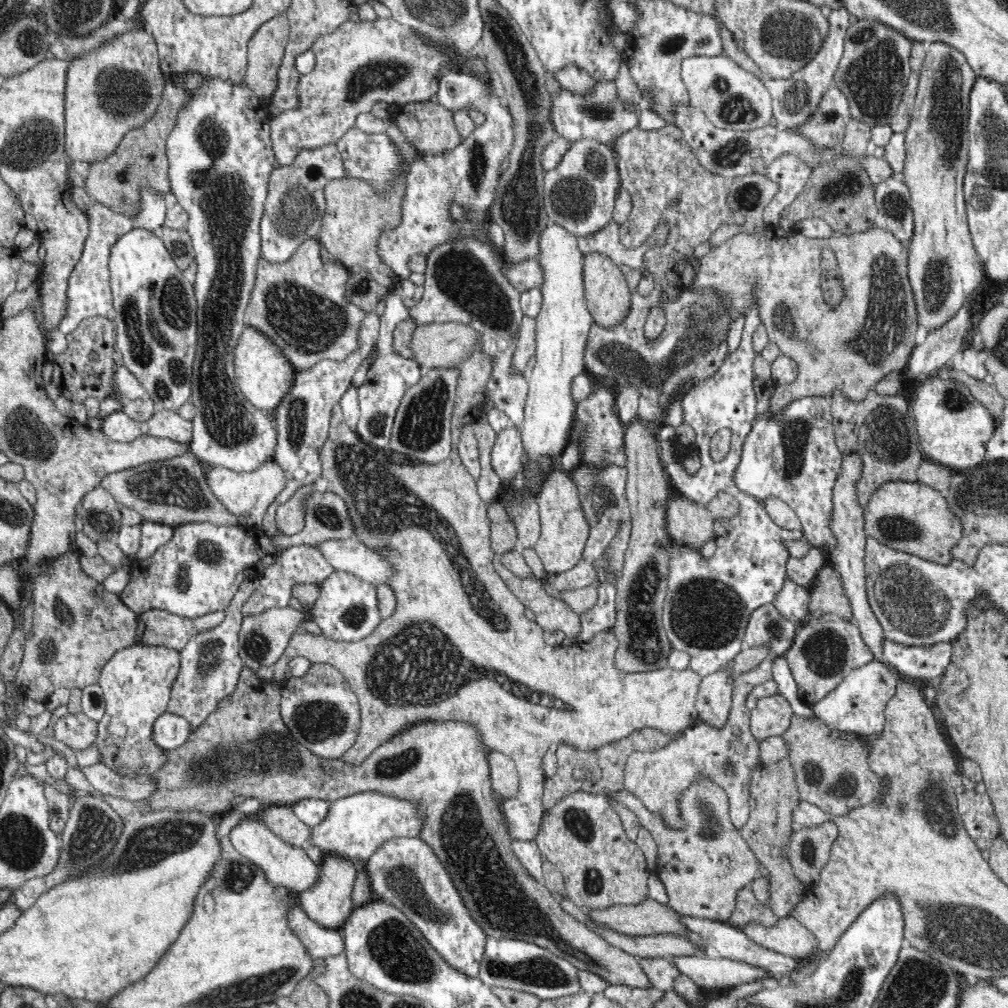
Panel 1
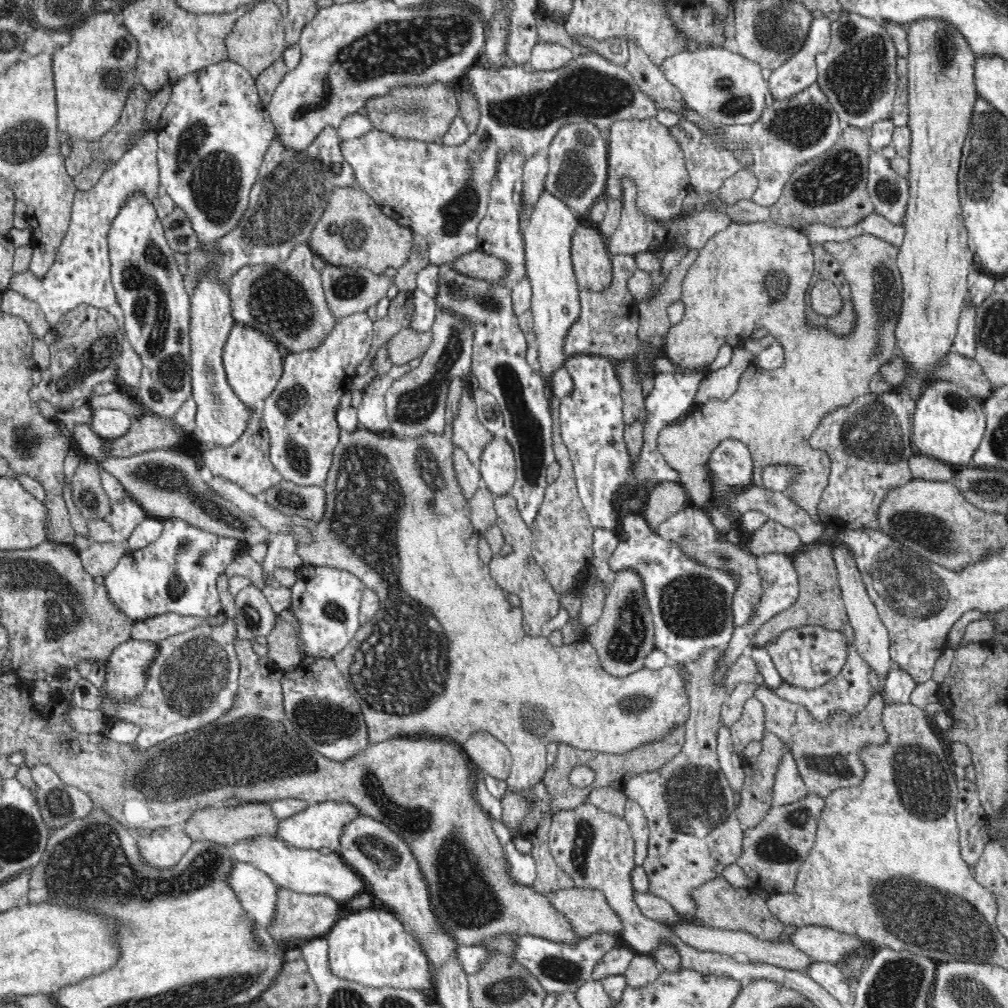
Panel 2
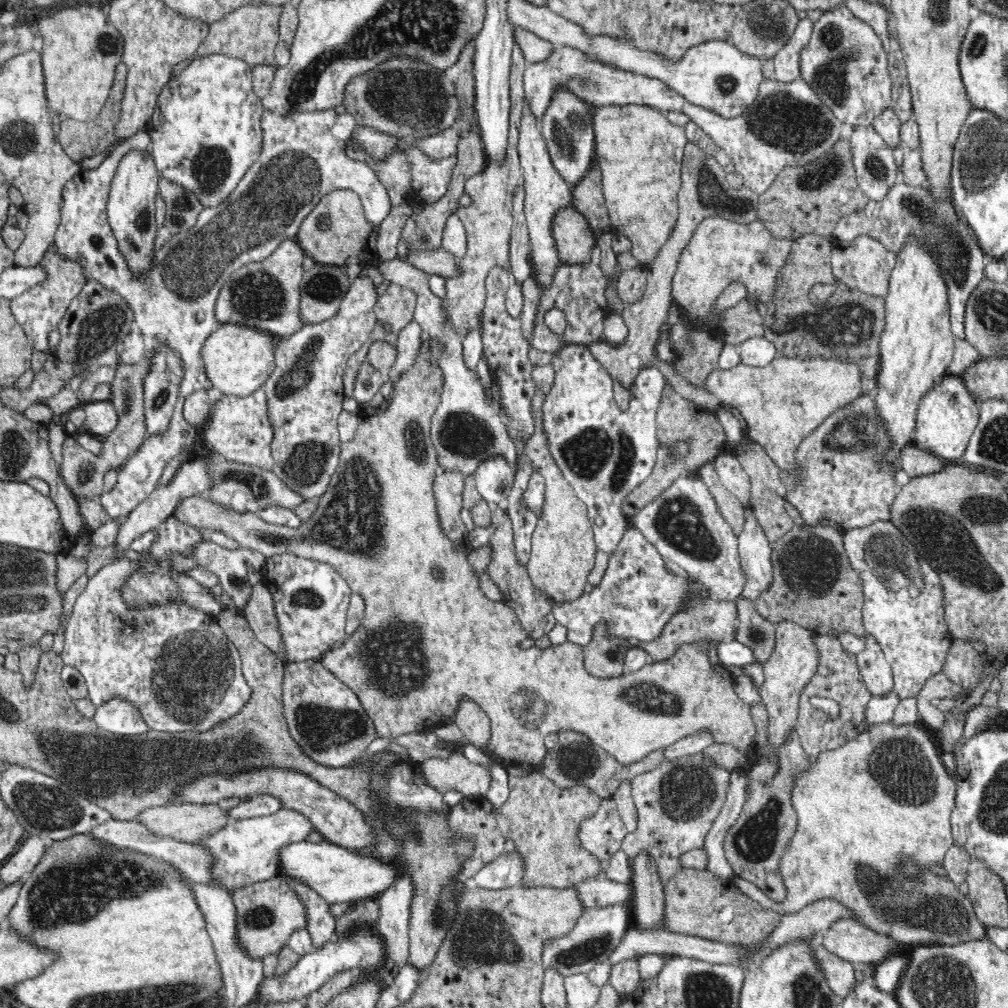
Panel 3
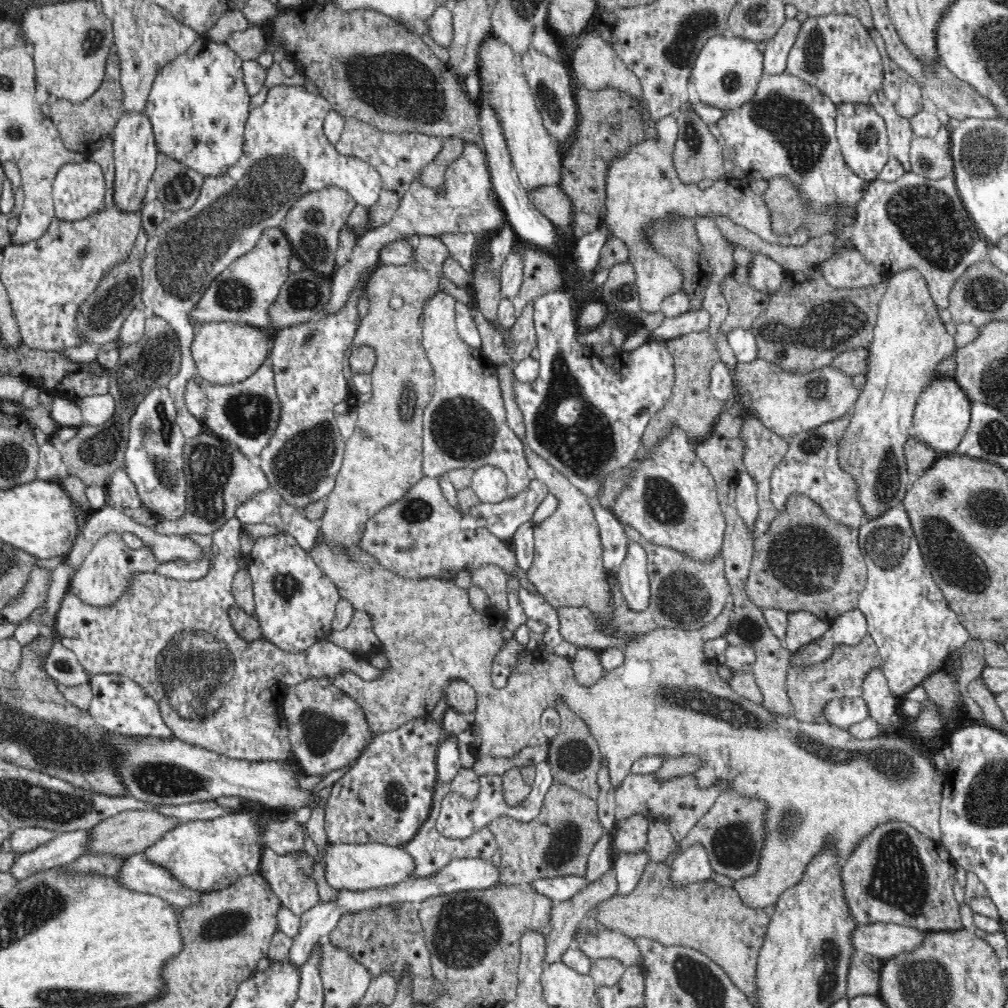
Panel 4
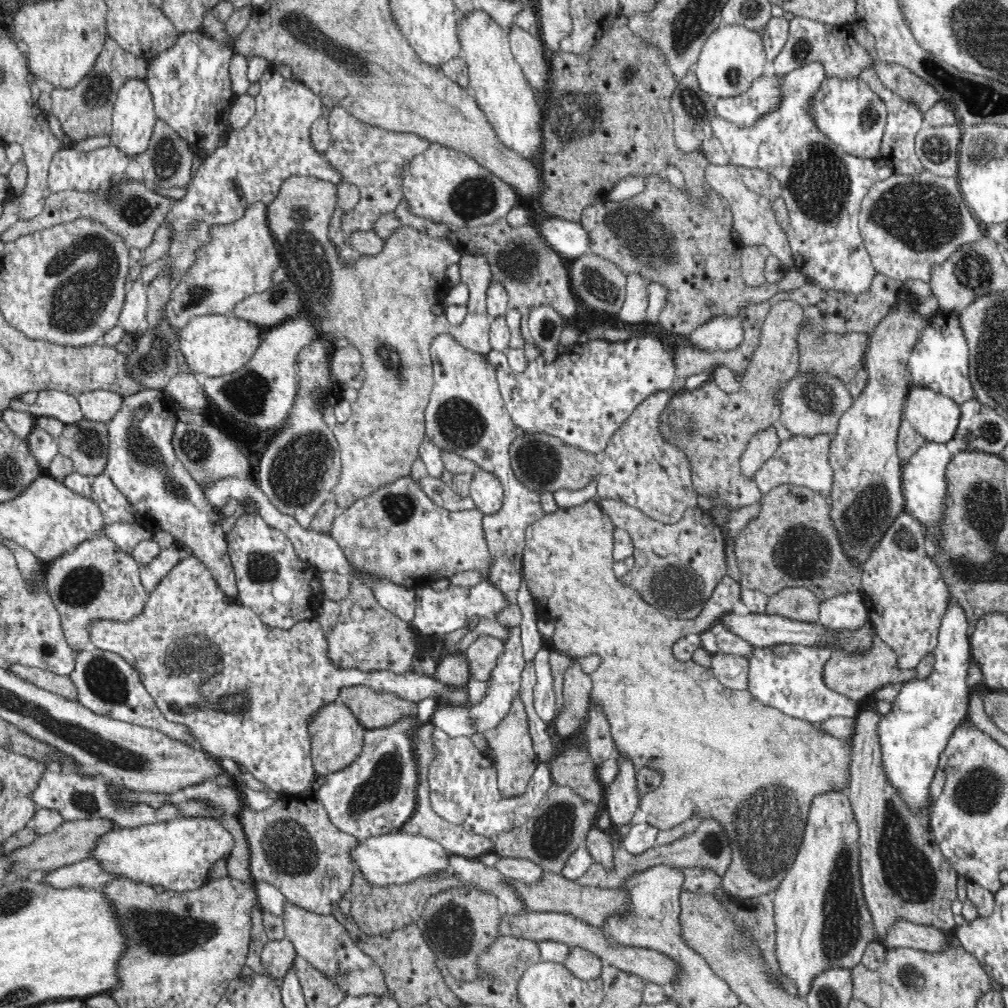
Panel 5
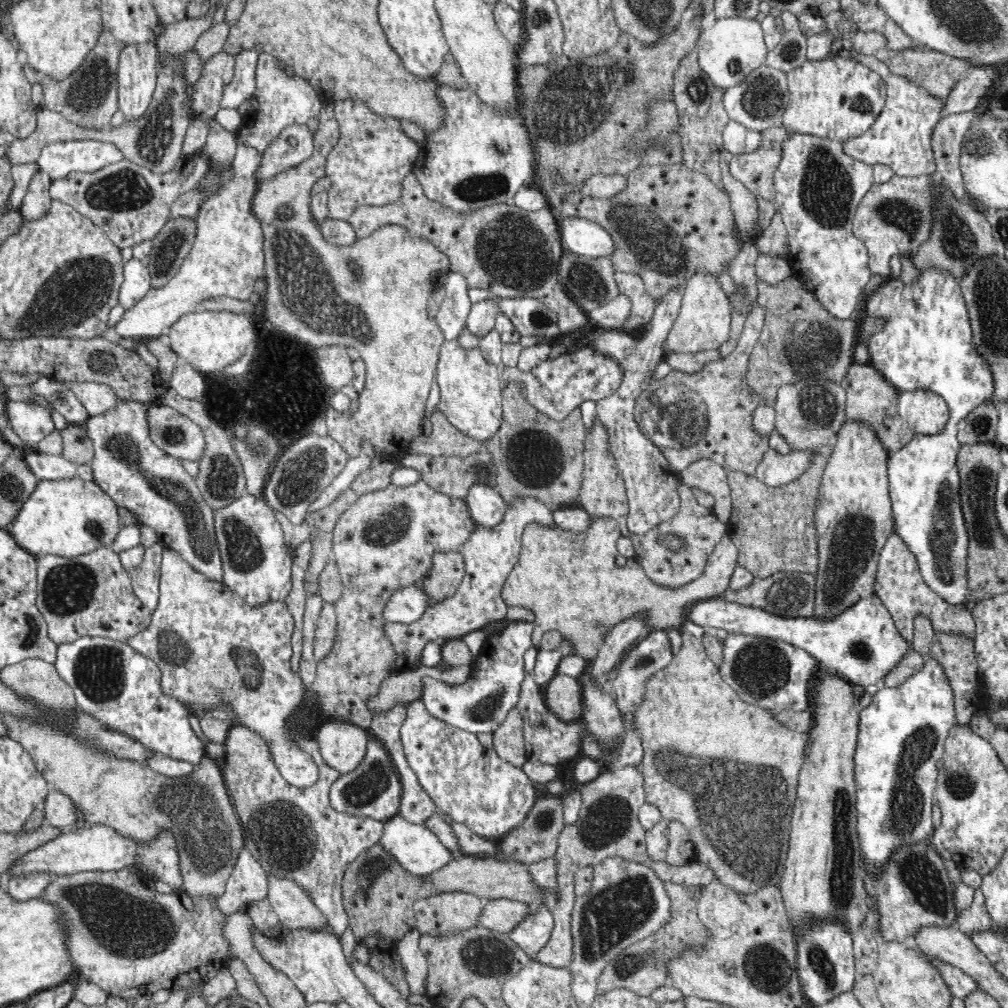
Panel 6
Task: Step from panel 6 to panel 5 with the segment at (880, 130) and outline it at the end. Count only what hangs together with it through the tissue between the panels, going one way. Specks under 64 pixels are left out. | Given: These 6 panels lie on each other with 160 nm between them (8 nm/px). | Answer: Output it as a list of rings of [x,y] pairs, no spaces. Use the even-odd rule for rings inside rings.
[[[873,66],[860,70],[861,79],[875,92],[887,106],[887,122],[880,142],[880,152],[874,160],[876,167],[885,166],[892,168],[894,174],[898,175],[918,175],[925,171],[922,162],[917,159],[915,151],[915,136],[925,125],[923,120],[924,113],[915,109],[915,106],[907,100],[902,100],[897,94],[894,94],[889,88],[886,88],[880,77],[876,74]]]

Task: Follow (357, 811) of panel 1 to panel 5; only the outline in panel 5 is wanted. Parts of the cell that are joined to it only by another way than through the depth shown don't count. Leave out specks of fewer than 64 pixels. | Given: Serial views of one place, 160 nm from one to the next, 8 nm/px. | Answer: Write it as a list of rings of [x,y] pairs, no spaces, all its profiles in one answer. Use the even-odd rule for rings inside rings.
[[[182,817],[132,828],[117,827],[98,836],[94,844],[90,860],[99,862],[109,874],[150,886],[160,885],[165,891],[186,893],[200,889],[207,883],[211,867],[231,856],[234,838],[218,819]]]

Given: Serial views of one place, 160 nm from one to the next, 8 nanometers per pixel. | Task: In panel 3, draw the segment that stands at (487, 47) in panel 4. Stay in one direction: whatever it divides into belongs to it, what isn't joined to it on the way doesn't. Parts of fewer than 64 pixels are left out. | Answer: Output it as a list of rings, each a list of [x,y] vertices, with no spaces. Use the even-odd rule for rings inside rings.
[[[524,98],[522,106],[522,122],[518,128],[518,143],[516,144],[520,165],[523,170],[522,185],[524,185],[524,212],[530,237],[530,254],[533,264],[533,277],[541,288],[550,288],[554,282],[554,274],[563,261],[556,250],[556,241],[552,237],[552,220],[560,208],[572,204],[571,186],[554,169],[548,152],[546,141],[541,133],[540,121],[529,110],[529,104]]]

